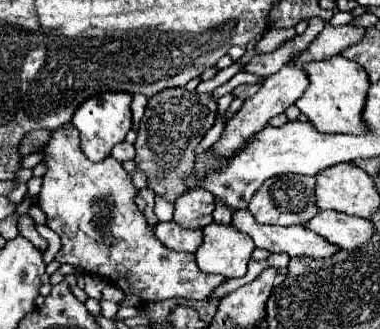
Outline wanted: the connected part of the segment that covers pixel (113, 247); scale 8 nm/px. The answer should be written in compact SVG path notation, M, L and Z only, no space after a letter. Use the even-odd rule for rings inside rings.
M72 123L54 131L44 153L48 171L38 207L46 213L46 227L62 239L56 261L74 263L84 269L84 273L100 273L104 279L116 283L124 295L134 301L134 307L138 307L140 301L172 297L208 299L210 293L226 281L222 275L204 275L192 253L174 253L154 237L144 215L134 205L136 187L130 175L112 155L102 163L94 163L82 155L80 135Z

